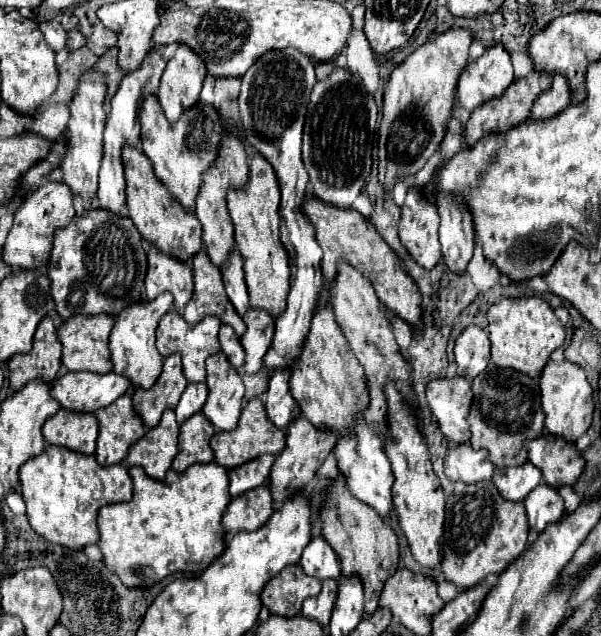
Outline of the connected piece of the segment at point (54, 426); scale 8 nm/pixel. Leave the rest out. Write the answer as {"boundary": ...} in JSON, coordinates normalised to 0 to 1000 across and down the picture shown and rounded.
{"boundary":[[[100,643],[73,665],[70,678],[73,690],[87,700],[103,700],[140,715],[156,715],[160,709],[163,659],[156,659],[156,649]]]}

